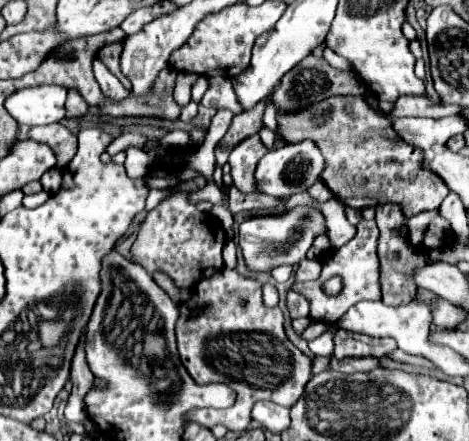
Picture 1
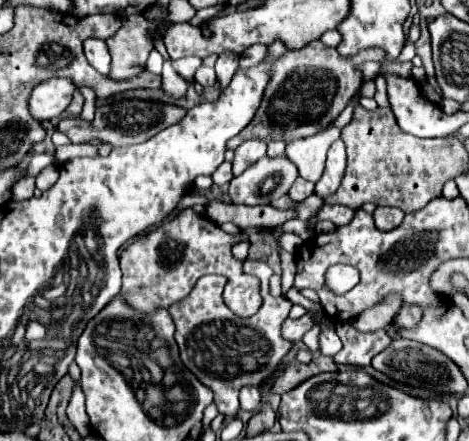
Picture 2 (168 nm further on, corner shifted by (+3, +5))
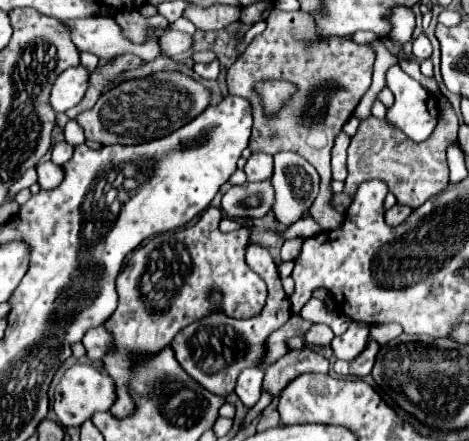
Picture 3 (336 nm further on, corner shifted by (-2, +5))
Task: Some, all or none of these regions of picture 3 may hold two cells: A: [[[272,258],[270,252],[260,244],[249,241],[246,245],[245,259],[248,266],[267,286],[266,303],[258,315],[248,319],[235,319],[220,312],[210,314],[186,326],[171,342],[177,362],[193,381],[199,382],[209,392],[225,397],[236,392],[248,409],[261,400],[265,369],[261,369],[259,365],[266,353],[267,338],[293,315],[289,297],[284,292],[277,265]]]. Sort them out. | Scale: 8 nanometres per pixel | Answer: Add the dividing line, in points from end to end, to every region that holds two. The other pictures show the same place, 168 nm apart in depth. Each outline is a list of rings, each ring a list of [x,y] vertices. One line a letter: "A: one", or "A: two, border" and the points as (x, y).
A: two, border (258, 367), (245, 368), (237, 376), (234, 391)

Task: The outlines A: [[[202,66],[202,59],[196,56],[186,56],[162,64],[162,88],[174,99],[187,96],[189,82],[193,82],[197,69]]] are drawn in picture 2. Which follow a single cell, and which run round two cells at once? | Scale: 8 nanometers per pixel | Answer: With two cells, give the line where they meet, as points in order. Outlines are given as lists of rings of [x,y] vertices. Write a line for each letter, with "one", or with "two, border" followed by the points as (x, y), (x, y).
A: two, border (172, 61), (172, 69), (188, 83)

